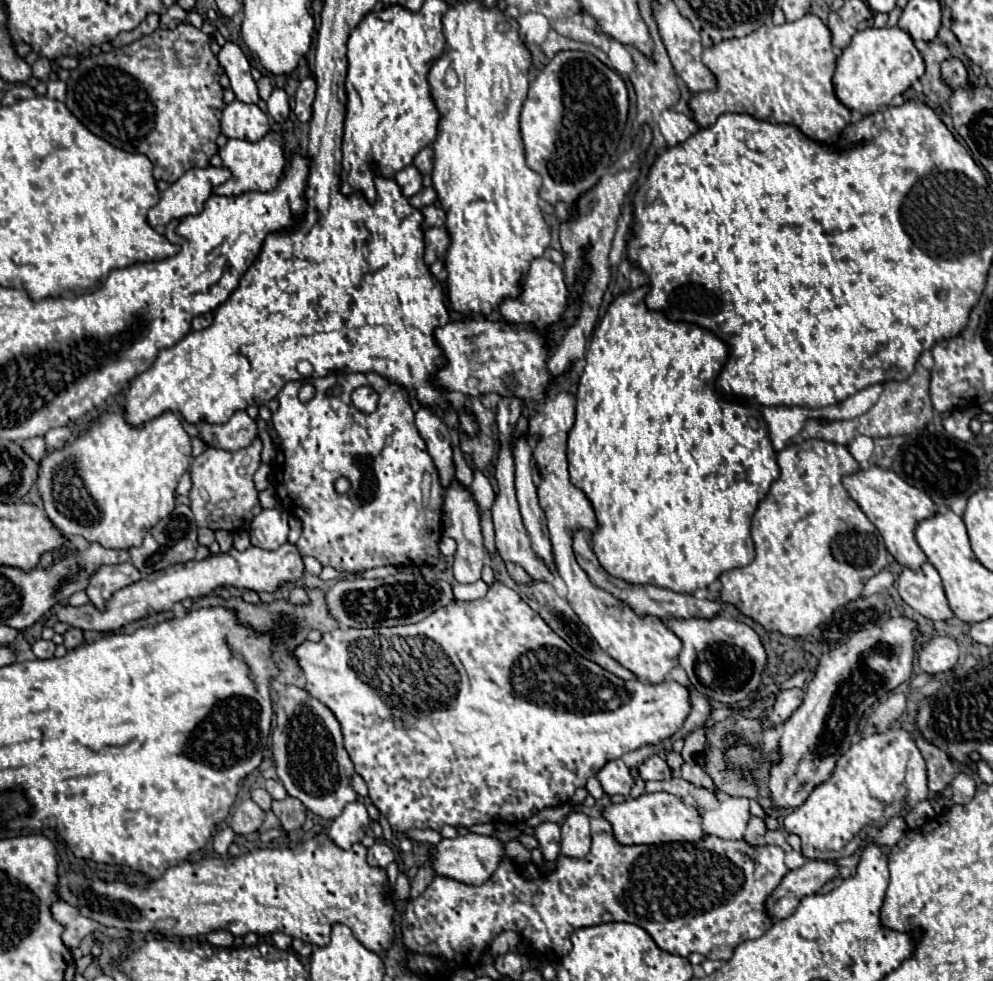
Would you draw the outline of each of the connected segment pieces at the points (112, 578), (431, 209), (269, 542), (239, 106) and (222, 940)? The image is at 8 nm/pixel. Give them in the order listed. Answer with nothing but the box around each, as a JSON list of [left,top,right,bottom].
[[86,562,140,610],[420,206,446,230],[250,510,288,550],[222,100,270,142],[208,930,234,948]]

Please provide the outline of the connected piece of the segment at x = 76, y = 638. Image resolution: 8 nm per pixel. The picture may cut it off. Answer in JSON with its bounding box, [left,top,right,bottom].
[64,628,84,648]

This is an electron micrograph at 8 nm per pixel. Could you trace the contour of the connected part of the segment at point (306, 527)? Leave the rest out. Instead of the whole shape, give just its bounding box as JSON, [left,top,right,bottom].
[272,372,442,572]

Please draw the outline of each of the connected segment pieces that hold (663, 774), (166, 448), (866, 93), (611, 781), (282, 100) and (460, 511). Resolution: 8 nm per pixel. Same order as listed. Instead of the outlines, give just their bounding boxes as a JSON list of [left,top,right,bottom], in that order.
[[638,756,672,780],[36,408,190,550],[834,28,924,114],[598,760,634,796],[266,88,290,124],[442,480,488,584]]

